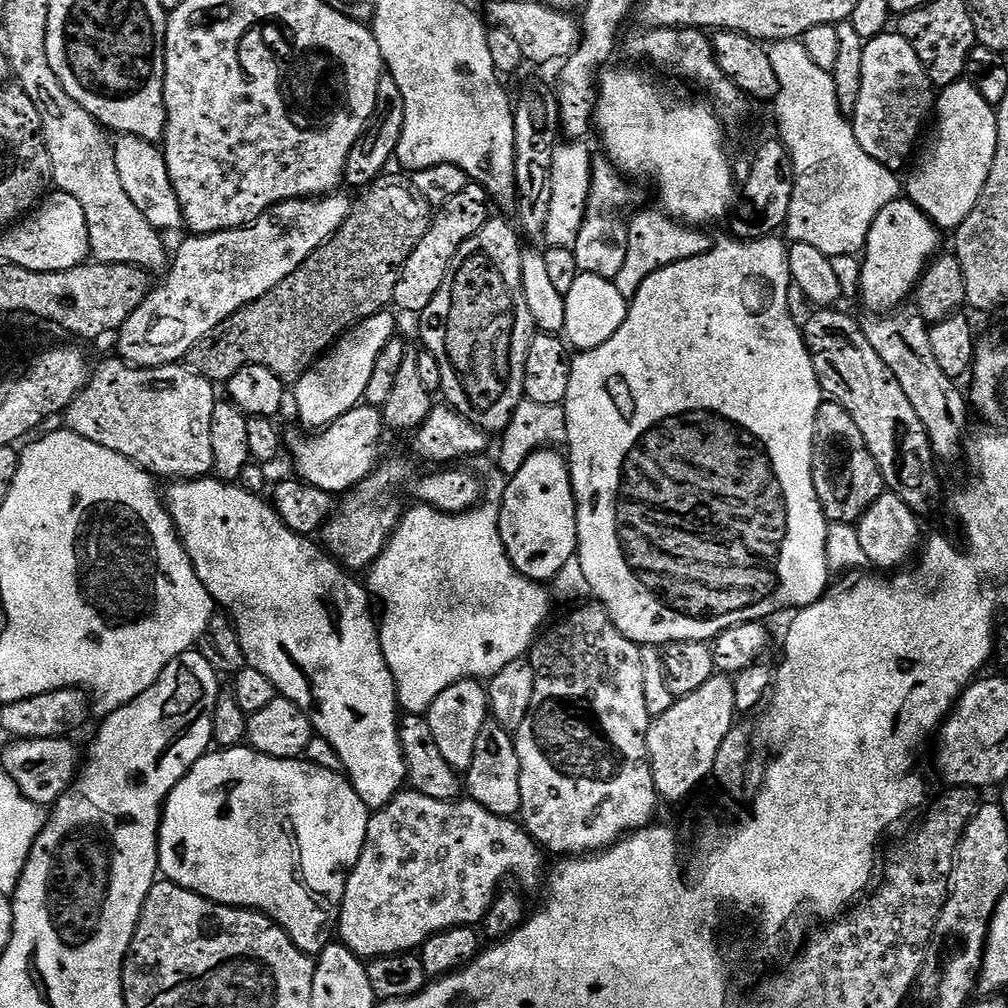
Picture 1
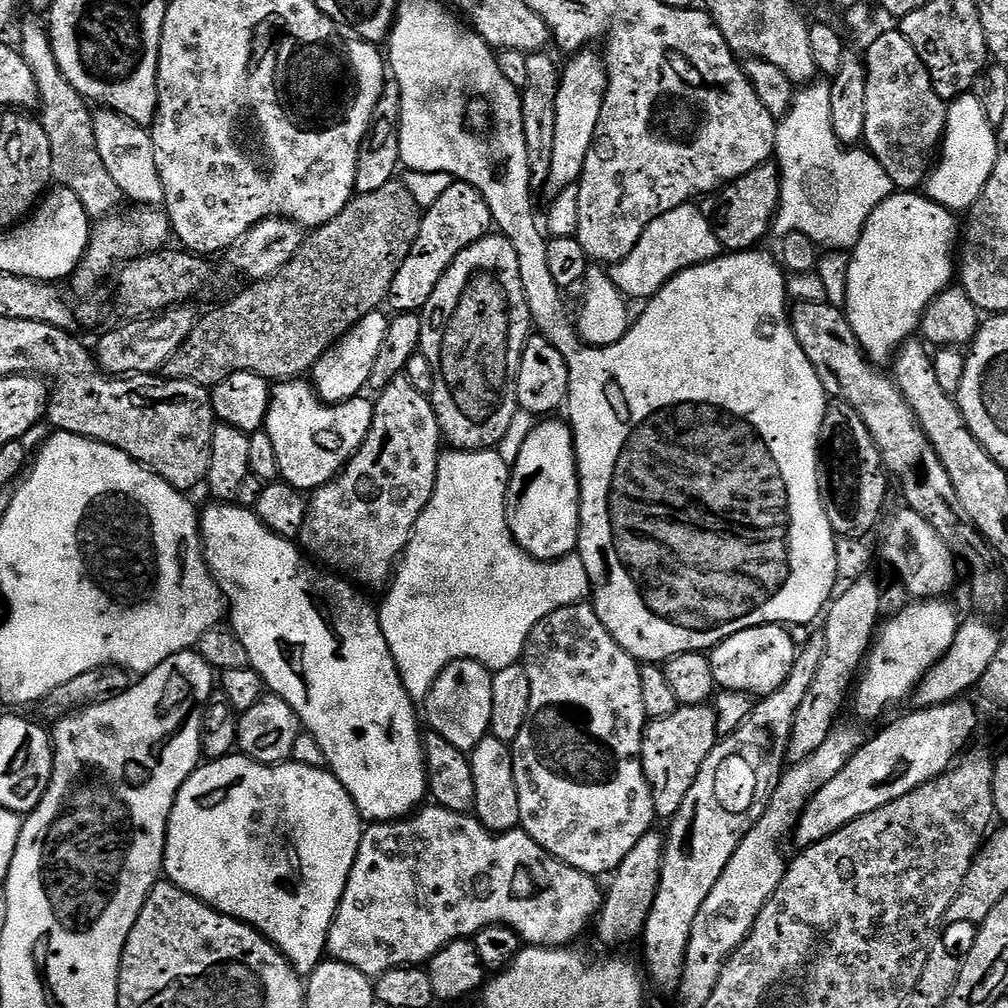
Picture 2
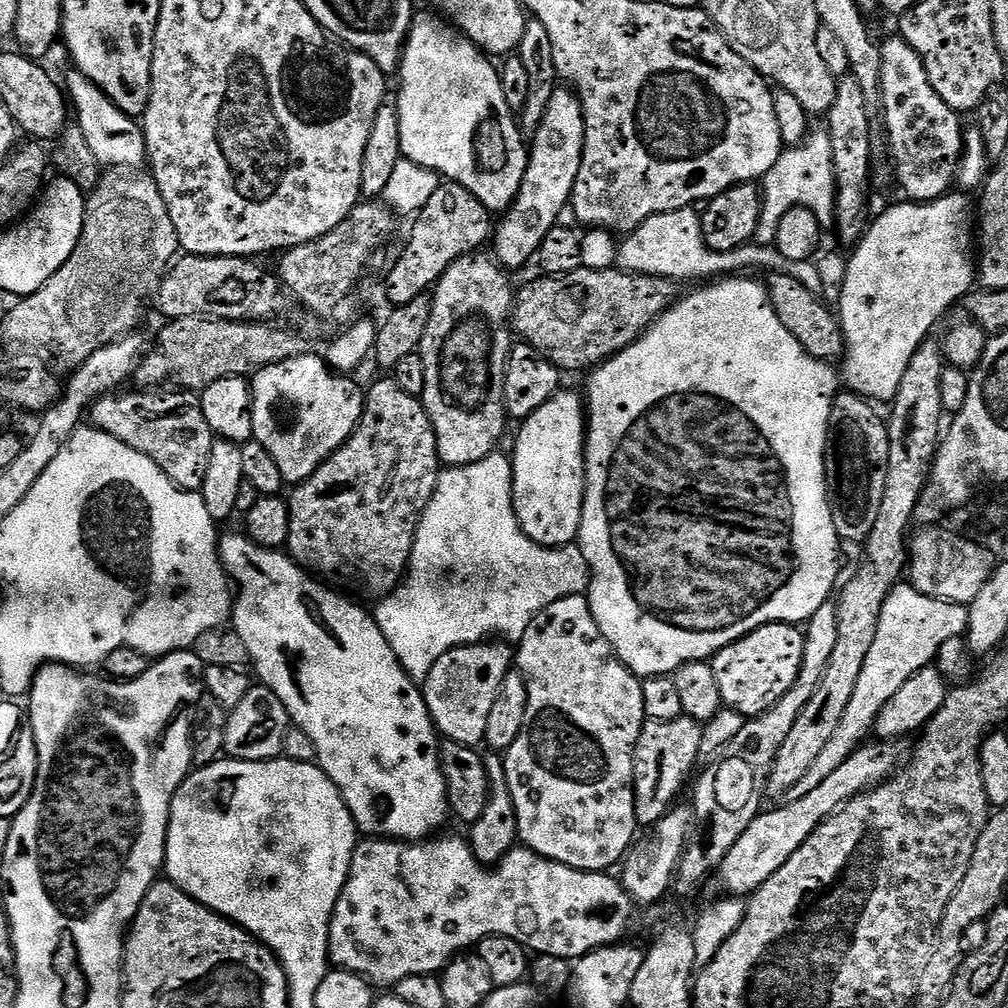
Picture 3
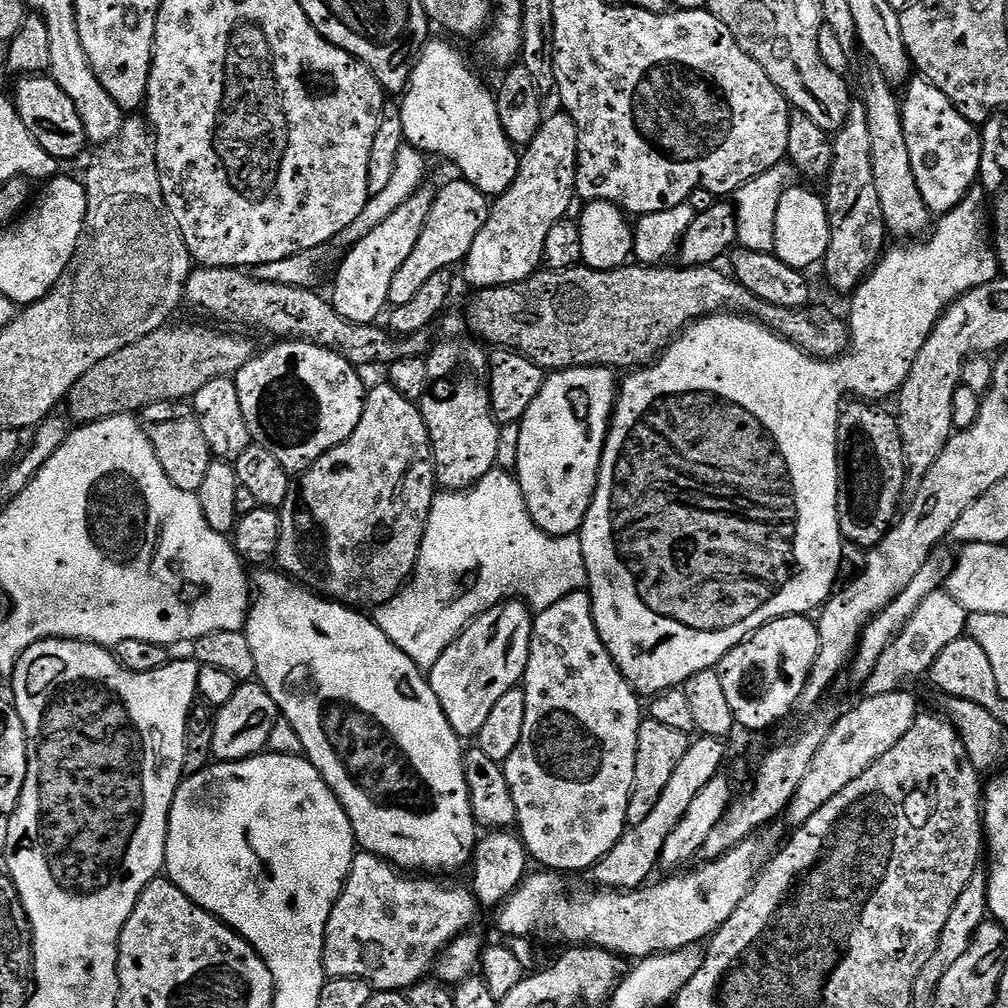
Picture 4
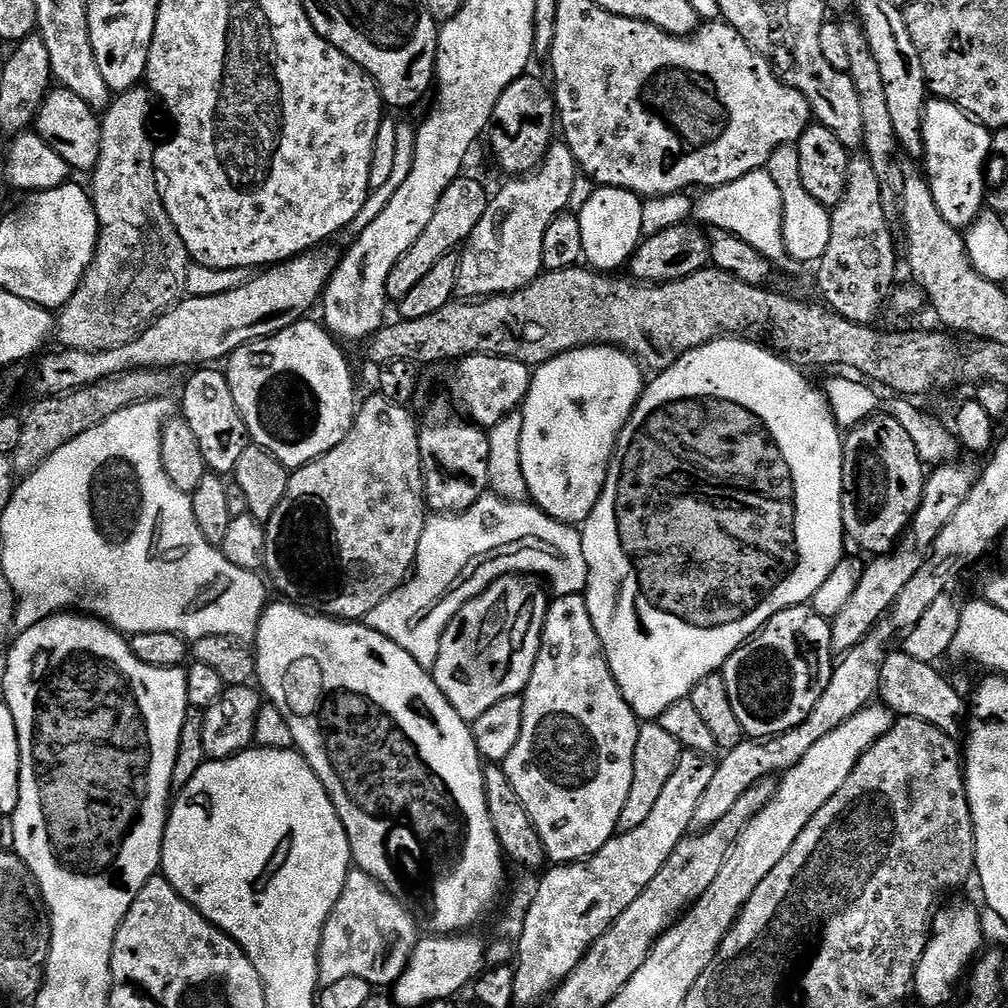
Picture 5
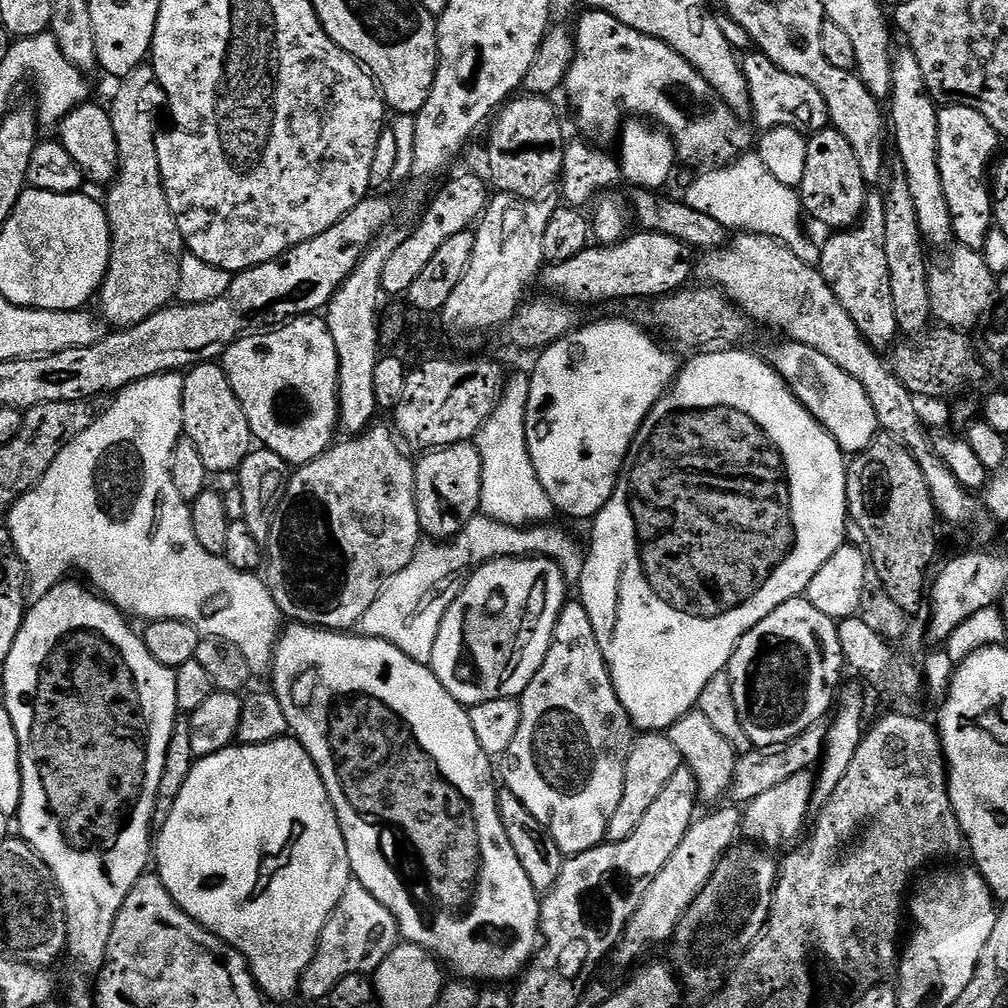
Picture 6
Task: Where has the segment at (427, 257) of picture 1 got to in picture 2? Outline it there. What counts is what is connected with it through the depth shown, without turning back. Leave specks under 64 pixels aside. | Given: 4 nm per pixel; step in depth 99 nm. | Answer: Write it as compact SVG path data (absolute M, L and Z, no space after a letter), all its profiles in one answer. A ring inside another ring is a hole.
M453 182L450 188L442 194L442 198L438 199L438 202L434 202L421 215L418 238L414 238L414 246L410 250L410 254L406 254L406 262L402 262L398 274L394 274L394 282L388 291L387 307L392 307L391 311L396 314L419 313L426 306L426 302L430 302L430 294L434 294L434 286L438 286L438 282L442 282L442 274L446 274L446 270L450 270L454 258L458 258L458 254L462 254L462 250L466 250L466 246L474 246L474 242L489 235L493 228L490 206L486 206L486 198L482 198L482 194L478 194L478 190L474 190L474 186Z

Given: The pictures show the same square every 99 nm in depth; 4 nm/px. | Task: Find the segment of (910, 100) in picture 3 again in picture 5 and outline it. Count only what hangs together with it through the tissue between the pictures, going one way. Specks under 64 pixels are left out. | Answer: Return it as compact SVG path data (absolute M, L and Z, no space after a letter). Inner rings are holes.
M929 99L922 118L923 175L934 194L934 206L950 226L967 230L986 204L984 163L992 152L992 132L949 100Z

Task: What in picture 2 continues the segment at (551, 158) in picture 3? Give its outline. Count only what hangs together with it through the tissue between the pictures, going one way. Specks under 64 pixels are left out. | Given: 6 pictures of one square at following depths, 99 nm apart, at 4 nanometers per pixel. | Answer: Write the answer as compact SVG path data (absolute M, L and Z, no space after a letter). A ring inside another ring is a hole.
M581 50L571 57L568 65L563 65L560 72L557 105L554 106L554 148L553 161L550 165L547 191L557 194L564 188L575 185L580 179L586 154L590 150L590 142L594 130L598 126L598 118L602 114L602 102L608 89L608 71L604 65L604 57L599 51Z

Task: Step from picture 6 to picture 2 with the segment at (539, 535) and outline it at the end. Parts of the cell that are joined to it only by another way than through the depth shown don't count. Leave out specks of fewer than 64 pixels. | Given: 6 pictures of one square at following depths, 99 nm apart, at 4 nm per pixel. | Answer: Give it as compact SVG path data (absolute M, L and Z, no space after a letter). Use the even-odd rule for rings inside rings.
M444 450L440 453L434 494L430 498L426 510L422 510L422 514L414 526L410 542L407 548L404 549L404 555L400 557L398 567L395 569L390 581L390 587L383 593L383 595L385 594L384 605L379 605L378 608L382 634L386 638L386 646L390 646L390 654L394 654L394 662L398 666L402 686L406 686L406 694L410 694L410 698L414 702L427 700L438 674L442 674L442 670L446 670L446 666L450 666L450 662L455 660L477 660L493 673L511 664L521 663L526 642L530 638L534 626L538 626L538 622L542 622L542 618L554 614L554 610L562 610L571 604L582 604L589 599L592 583L590 582L590 574L586 574L586 562L582 562L580 555L564 556L560 560L536 560L530 554L522 551L516 544L515 538L510 534L510 526L508 525L509 475L509 466L502 460L496 450L485 450L483 452Z

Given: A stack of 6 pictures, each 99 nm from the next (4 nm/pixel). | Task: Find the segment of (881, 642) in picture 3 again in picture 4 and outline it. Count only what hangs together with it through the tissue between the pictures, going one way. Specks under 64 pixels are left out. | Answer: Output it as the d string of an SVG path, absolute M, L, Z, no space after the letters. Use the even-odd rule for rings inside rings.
M946 590L930 594L918 606L918 610L914 610L904 628L886 646L884 653L878 658L878 666L874 666L867 680L863 681L862 688L865 688L863 691L869 696L890 694L903 685L900 684L903 680L908 680L911 676L923 677L928 674L938 654L949 646L950 642L967 633L968 614L962 602L958 602L958 598L954 598Z

